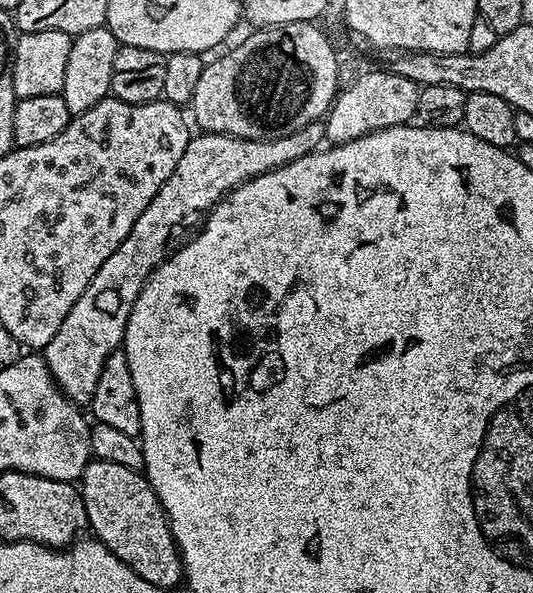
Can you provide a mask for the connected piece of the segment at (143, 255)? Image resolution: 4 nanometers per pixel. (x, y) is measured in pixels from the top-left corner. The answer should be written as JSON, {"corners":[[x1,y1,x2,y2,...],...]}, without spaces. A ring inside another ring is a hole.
{"corners":[[318,121,299,129,290,135,284,135,278,139,240,139,234,135,220,135,219,133,197,133,192,136,183,149,183,157,179,157,171,177,163,181,159,193,139,213,139,221,131,225,131,233,123,237,119,244,119,249,99,265,99,273,91,277,91,285,83,289,83,297,71,305,71,313,59,325,59,333,51,337,51,341,43,348,43,358,47,369,53,375,53,380,61,388,61,392,78,405,92,404,95,385,99,385,99,373,103,373,103,365,107,357,111,357,113,351,118,350,125,342,125,330,127,329,127,317,131,317,131,309,143,289,143,285,149,280,149,274,161,264,164,259,169,258,170,254,177,250,179,240,173,236,173,227,181,227,184,223,189,223,192,219,200,220,206,213,212,211,213,207,219,200,230,191,235,190,239,185,243,185,249,179,254,179,260,175,265,175,268,171,279,169,291,161,299,161,299,157,311,154,312,151,318,150,326,142,325,124]]}

